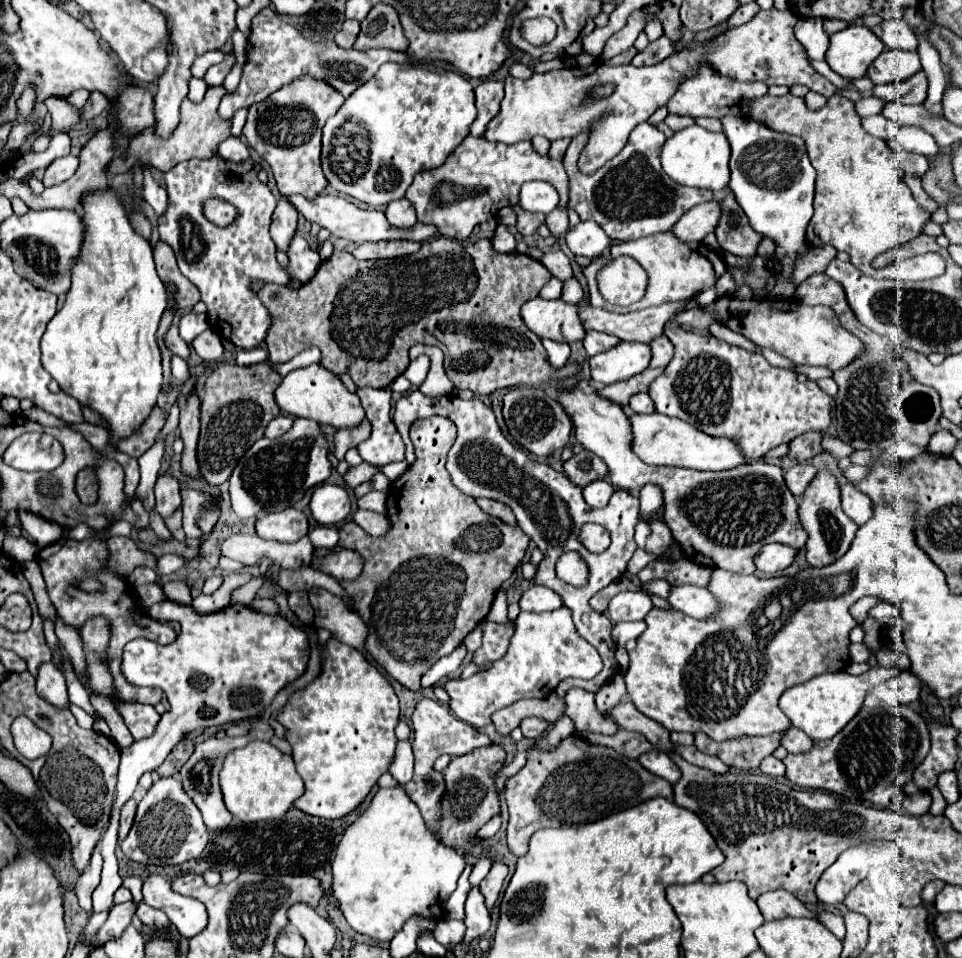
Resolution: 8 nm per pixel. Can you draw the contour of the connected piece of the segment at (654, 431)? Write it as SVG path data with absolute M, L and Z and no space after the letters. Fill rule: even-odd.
M662 413L634 415L630 417L630 423L634 431L632 449L644 463L650 463L650 465L688 467L688 469L700 469L700 471L726 471L746 461L744 453L740 451L740 445L732 443L732 439L704 435L696 427L690 427L690 423L684 423L676 417L668 417Z

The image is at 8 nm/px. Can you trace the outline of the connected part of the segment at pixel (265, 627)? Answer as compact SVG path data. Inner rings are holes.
M166 599L164 603L154 603L148 609L148 615L154 619L178 621L182 629L168 645L160 645L148 639L130 641L124 647L122 671L126 679L138 687L160 687L166 693L170 711L162 715L152 737L134 741L130 747L122 749L116 801L110 827L102 839L102 881L92 893L94 911L110 909L114 891L122 885L122 877L118 875L118 861L114 855L118 815L120 807L134 795L138 779L146 771L160 767L174 745L180 743L190 731L244 721L260 715L264 707L272 703L276 693L286 687L286 683L298 679L306 671L310 657L308 637L302 629L294 627L280 615L258 613L242 605L230 605L222 611L200 615L188 605L178 605Z

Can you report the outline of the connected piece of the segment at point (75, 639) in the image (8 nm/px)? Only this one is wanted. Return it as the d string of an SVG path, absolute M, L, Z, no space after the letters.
M56 617L56 637L64 645L68 657L72 659L76 675L82 675L86 669L86 661L84 661L84 653L82 653L82 641L80 641L80 635L76 633L76 629L64 625L64 621L60 617Z

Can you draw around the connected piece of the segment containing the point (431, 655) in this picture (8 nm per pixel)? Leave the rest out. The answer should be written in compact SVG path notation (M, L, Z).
M444 417L418 419L410 429L410 439L416 447L416 463L390 485L386 503L392 521L390 531L384 537L370 537L355 522L346 522L339 528L338 545L356 549L366 561L360 579L344 581L340 585L352 595L352 609L368 625L366 647L372 659L400 685L410 691L420 691L420 677L424 671L462 645L476 623L488 615L498 587L504 585L520 565L530 539L518 525L508 525L488 515L472 497L454 487L444 467L448 449L456 439L456 425L452 421Z

